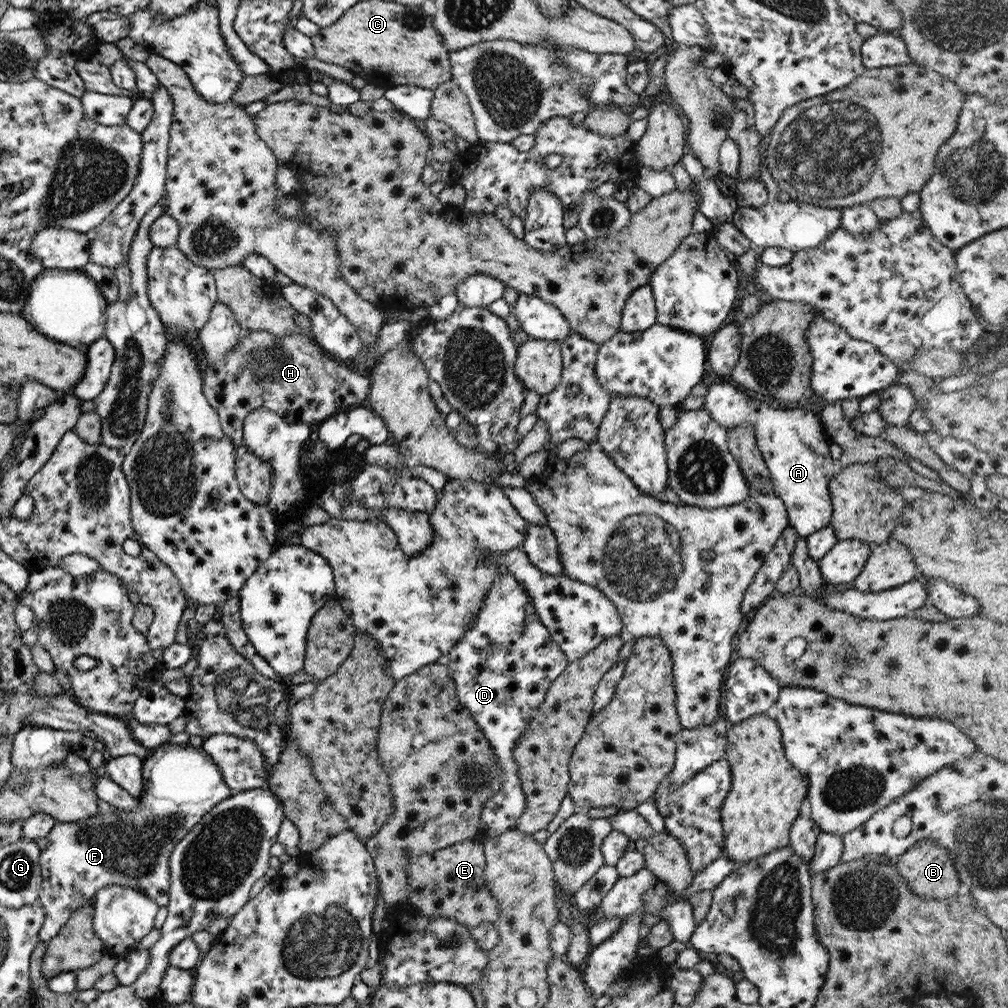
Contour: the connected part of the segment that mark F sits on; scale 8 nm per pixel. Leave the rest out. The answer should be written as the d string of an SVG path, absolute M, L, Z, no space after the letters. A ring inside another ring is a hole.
M168 742L155 747L149 755L141 768L143 789L138 798L139 805L133 811L122 810L119 815L98 813L81 821L56 822L48 836L32 840L41 850L43 881L38 899L45 910L45 919L39 930L40 941L54 938L75 910L91 902L99 890L111 884L132 886L145 892L159 907L166 907L169 901L171 851L211 808L233 794L219 767L208 754L204 754L202 746L195 748L189 742L182 745Z

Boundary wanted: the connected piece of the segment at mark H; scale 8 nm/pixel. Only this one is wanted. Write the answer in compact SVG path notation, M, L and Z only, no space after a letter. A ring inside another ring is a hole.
M267 330L249 331L222 360L204 365L203 371L204 396L218 413L221 427L238 450L236 478L240 492L258 505L267 505L270 501L273 470L256 454L250 454L242 442L244 419L253 410L266 409L280 416L284 422L317 425L320 420L362 406L371 392L370 387L371 379L350 372L348 367L342 366L340 360L323 351L305 332L276 336Z

